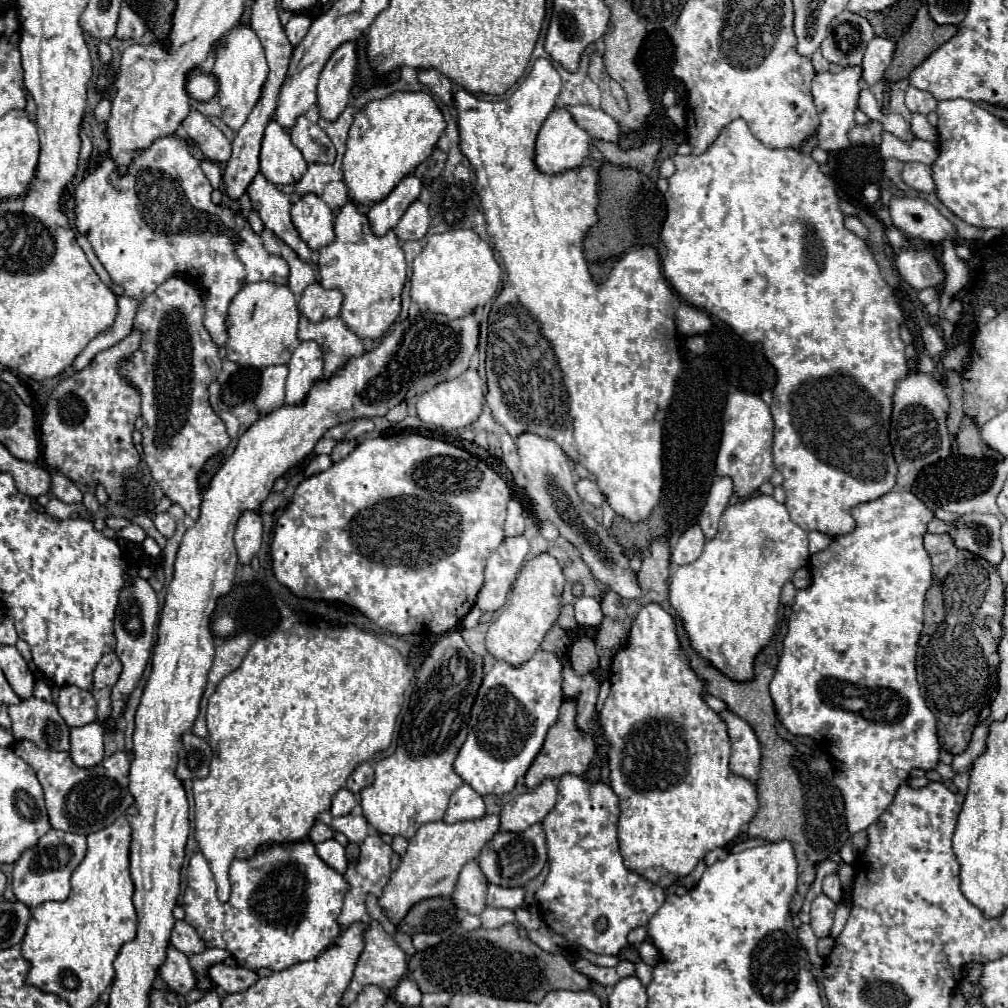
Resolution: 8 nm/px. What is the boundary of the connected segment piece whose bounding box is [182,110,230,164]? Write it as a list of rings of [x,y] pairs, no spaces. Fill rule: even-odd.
[[[192,110],[184,120],[182,128],[186,130],[188,138],[196,142],[196,146],[204,152],[204,156],[216,164],[230,160],[230,140],[218,130],[204,114]]]

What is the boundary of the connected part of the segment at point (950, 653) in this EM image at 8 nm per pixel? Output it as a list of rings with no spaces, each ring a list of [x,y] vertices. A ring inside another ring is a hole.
[[[926,534],[924,548],[932,560],[932,588],[926,592],[926,618],[924,630],[918,642],[916,672],[922,698],[926,706],[934,712],[938,722],[940,746],[950,754],[962,754],[970,740],[972,730],[978,724],[980,710],[988,704],[988,698],[998,686],[998,642],[1002,636],[1002,604],[1004,604],[1004,584],[1002,578],[988,560],[974,556],[958,548],[950,534]]]

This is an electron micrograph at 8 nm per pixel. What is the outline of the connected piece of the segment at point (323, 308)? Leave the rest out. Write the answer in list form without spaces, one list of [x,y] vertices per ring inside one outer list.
[[[312,284],[302,292],[298,310],[312,322],[322,322],[340,314],[344,294],[338,288],[326,290],[320,284]]]

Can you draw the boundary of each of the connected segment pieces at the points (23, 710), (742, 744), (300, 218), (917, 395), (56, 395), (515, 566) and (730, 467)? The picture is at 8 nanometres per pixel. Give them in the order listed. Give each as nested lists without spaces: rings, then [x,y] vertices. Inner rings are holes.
[[[38,698],[22,700],[16,706],[8,706],[12,718],[12,734],[16,740],[32,740],[46,750],[68,750],[68,724],[60,716],[54,702]]]
[[[730,710],[720,712],[720,718],[726,722],[728,736],[732,742],[730,770],[738,776],[748,778],[750,782],[756,782],[760,772],[760,742],[754,730],[748,726],[748,722],[738,718]]]
[[[306,194],[292,204],[292,224],[314,252],[334,240],[334,214],[316,194]]]
[[[912,372],[904,380],[896,384],[894,392],[894,412],[890,426],[890,442],[894,450],[894,458],[898,464],[898,484],[910,486],[916,474],[932,464],[934,460],[950,456],[952,440],[946,430],[946,416],[950,410],[950,402],[942,384],[934,380],[930,374]]]
[[[134,330],[116,346],[100,352],[74,376],[62,380],[46,402],[42,418],[44,460],[74,482],[96,486],[102,484],[110,498],[122,500],[124,476],[140,474],[140,454],[132,444],[134,422],[140,416],[140,392],[120,374],[120,368],[140,348],[142,332]]]
[[[516,536],[506,538],[498,546],[498,550],[488,558],[484,570],[484,586],[480,588],[476,598],[476,606],[480,610],[494,612],[504,604],[528,550],[528,540],[524,536]]]
[[[732,392],[726,400],[724,422],[722,422],[722,440],[716,456],[716,474],[730,476],[734,482],[734,494],[738,498],[750,496],[774,474],[772,462],[772,416],[770,408],[756,394]]]

